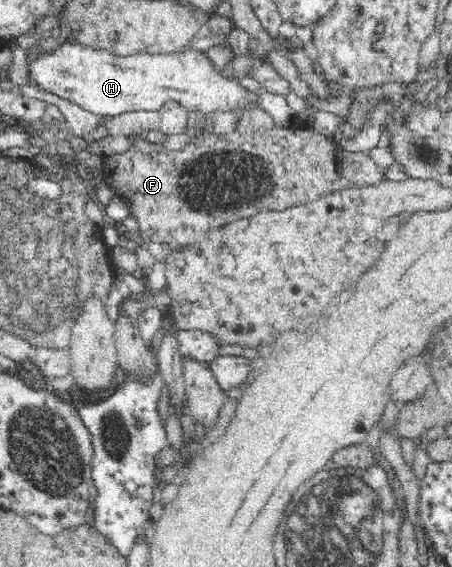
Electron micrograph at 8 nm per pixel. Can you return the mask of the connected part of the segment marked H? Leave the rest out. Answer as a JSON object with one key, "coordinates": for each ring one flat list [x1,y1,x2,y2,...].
{"coordinates":[[68,42,51,54,31,61,29,68,34,82,93,114,117,116,133,110,152,112,158,111,165,102,177,102,199,118,226,110,235,116,243,116,245,110,261,109,261,92,248,90,229,80,223,69,217,68,203,50,190,46,179,54,133,53,119,56]]}

